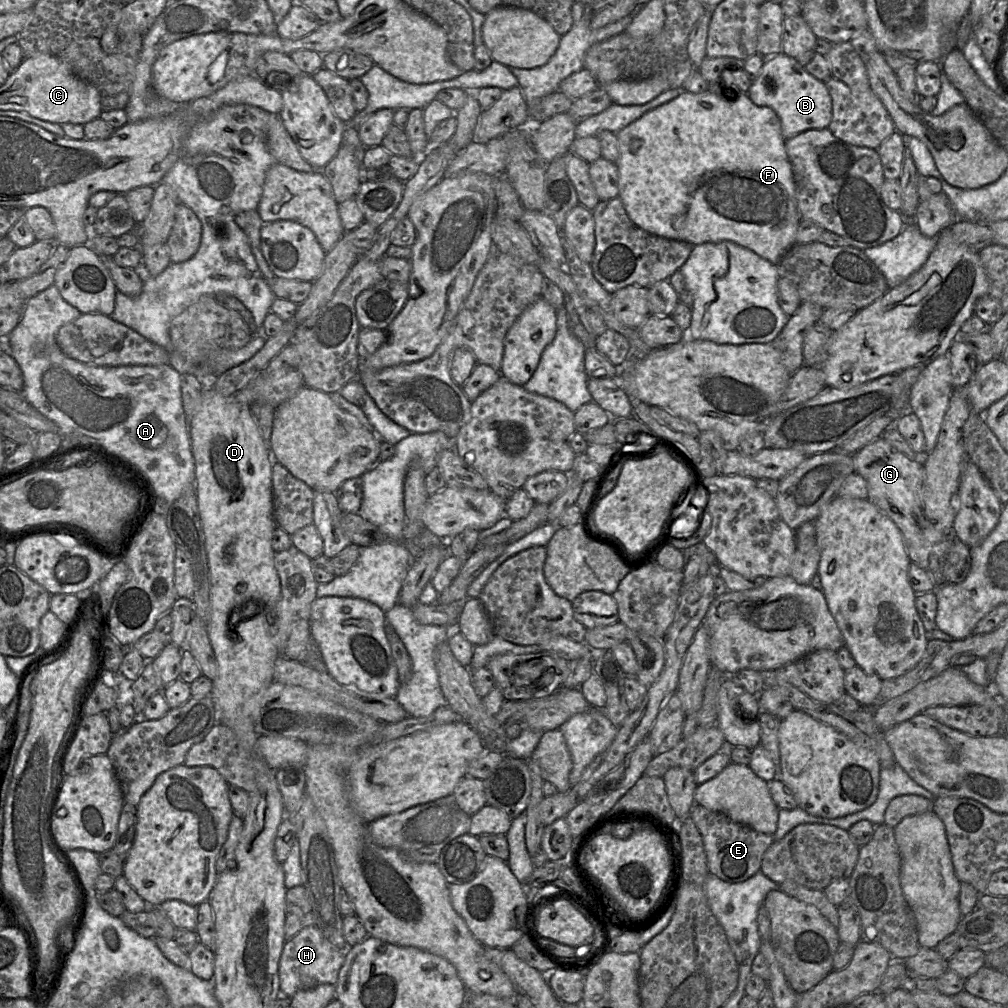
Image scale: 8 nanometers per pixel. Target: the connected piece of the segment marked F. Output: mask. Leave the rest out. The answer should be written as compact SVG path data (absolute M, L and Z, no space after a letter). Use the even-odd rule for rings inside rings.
M683 90L680 95L678 95L676 98L673 100L662 104L653 110L650 110L649 112L643 114L639 119L636 121L632 122L622 130L620 130L617 134L617 140L618 140L618 149L619 149L619 158L616 163L617 168L618 168L618 188L619 188L619 198L622 201L624 208L627 212L627 215L629 218L641 229L645 230L648 233L661 236L664 238L669 238L669 239L674 239L674 240L681 240L681 241L686 241L694 246L702 244L702 243L718 243L722 241L731 241L734 242L738 245L741 245L745 248L748 248L755 252L757 255L762 257L763 259L771 262L772 264L777 264L780 259L783 257L783 255L793 246L796 244L796 233L798 230L798 226L802 220L802 217L800 215L800 211L798 208L798 203L797 203L797 198L796 198L796 185L794 181L794 174L792 170L791 163L788 159L788 155L786 152L786 140L782 134L781 130L781 122L780 119L777 115L777 113L770 107L767 106L758 106L755 105L751 99L749 98L747 93L741 93L740 91L732 91L736 95L735 100L727 100L724 99L720 96L717 96L709 91L699 93L699 94L694 94L690 93L688 91Z

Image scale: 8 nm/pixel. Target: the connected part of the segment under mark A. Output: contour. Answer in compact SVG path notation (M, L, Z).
M54 285L46 288L35 296L29 298L26 301L22 316L17 326L10 332L5 338L8 343L8 352L18 363L23 374L23 388L20 394L25 400L37 409L48 419L55 422L61 427L62 430L73 430L74 433L81 433L93 438L98 445L103 447L106 451L116 454L123 458L131 465L136 467L139 472L147 477L151 486L156 494L158 505L156 505L156 512L165 516L168 506L171 505L176 499L178 499L182 493L188 488L195 485L195 464L191 451L191 442L188 431L188 424L186 422L186 416L184 413L182 394L181 394L181 374L172 368L169 364L165 365L127 365L116 367L102 367L93 364L83 363L76 359L72 359L65 355L55 344L55 335L60 327L77 319L81 315L81 312L66 302L58 288Z

